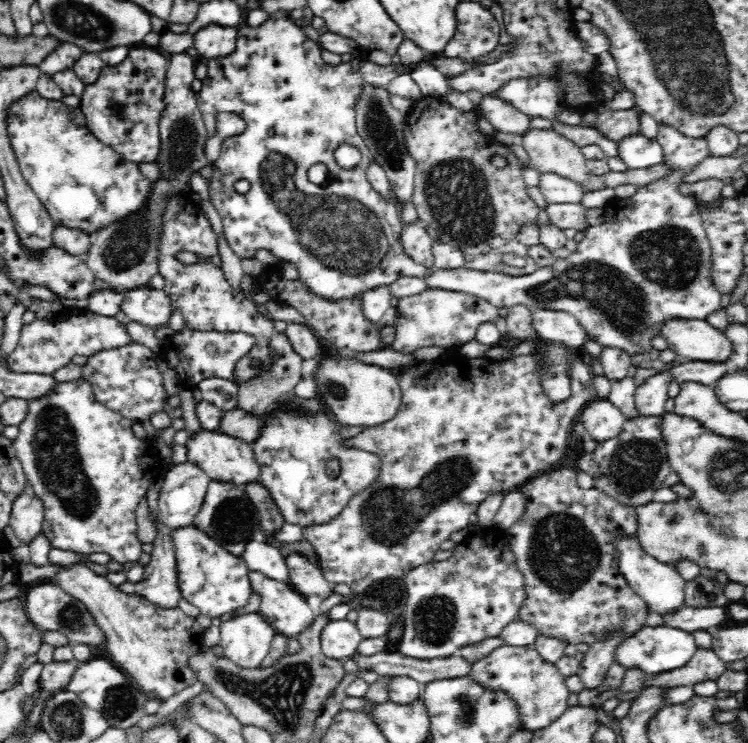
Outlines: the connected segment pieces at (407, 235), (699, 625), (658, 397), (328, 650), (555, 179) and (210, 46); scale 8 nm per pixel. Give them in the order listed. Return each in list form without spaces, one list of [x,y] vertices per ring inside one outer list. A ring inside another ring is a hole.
[[[418,219],[411,224],[403,224],[401,245],[416,264],[434,268],[433,242],[434,240],[429,237],[428,231],[426,231],[426,225]]]
[[[682,606],[677,612],[665,615],[663,625],[694,633],[695,631],[713,631],[728,618],[727,607],[709,606],[706,608]]]
[[[660,371],[636,387],[634,400],[636,411],[640,416],[661,416],[664,412],[664,403],[669,398],[670,382],[672,382],[672,375],[668,371]]]
[[[330,621],[321,633],[321,649],[328,658],[347,660],[357,654],[362,636],[354,622]]]
[[[540,173],[537,186],[549,204],[580,203],[585,190],[573,180],[554,173]]]
[[[210,24],[193,35],[196,50],[200,56],[210,58],[224,58],[236,50],[238,28],[224,27]]]

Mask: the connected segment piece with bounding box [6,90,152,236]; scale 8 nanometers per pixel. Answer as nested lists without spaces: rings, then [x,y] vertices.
[[[32,90],[8,107],[7,116],[6,131],[22,176],[39,201],[44,203],[56,227],[67,226],[93,236],[100,228],[111,226],[128,214],[136,214],[148,204],[148,196],[152,196],[151,180],[142,173],[139,164],[121,158],[120,154],[94,137],[80,106],[48,100],[42,98],[37,90]]]

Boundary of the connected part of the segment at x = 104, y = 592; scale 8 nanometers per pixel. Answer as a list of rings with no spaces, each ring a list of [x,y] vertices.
[[[81,563],[62,565],[52,579],[64,592],[84,604],[87,613],[104,633],[106,652],[120,669],[126,670],[152,698],[166,701],[198,682],[188,659],[203,646],[204,632],[196,618],[179,609],[161,609],[137,594],[126,594]]]

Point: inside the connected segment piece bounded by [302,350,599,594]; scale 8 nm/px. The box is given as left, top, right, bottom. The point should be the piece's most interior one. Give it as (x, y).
(466, 428)

